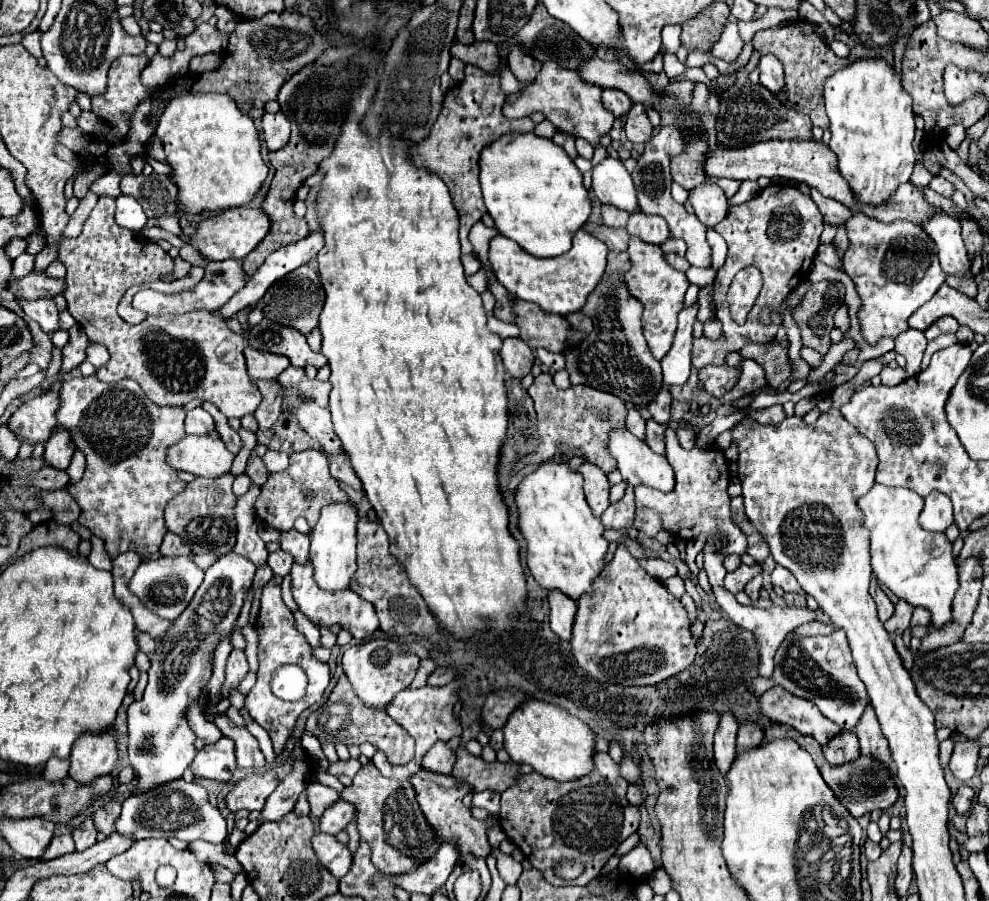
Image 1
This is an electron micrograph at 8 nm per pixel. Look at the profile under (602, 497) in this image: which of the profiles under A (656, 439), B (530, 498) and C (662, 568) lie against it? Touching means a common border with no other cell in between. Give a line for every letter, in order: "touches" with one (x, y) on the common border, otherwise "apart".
A: apart
B: touches (584, 496)
C: apart

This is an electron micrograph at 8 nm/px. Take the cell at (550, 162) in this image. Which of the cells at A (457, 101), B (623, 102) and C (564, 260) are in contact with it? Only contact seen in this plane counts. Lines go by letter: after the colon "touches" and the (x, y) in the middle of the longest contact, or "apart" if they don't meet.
A: touches (479, 160)
B: apart
C: touches (533, 254)

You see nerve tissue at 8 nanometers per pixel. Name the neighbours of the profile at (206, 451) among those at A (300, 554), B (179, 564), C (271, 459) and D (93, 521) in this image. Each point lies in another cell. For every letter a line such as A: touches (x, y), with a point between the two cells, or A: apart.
A: apart
B: apart
C: apart
D: touches (165, 454)

